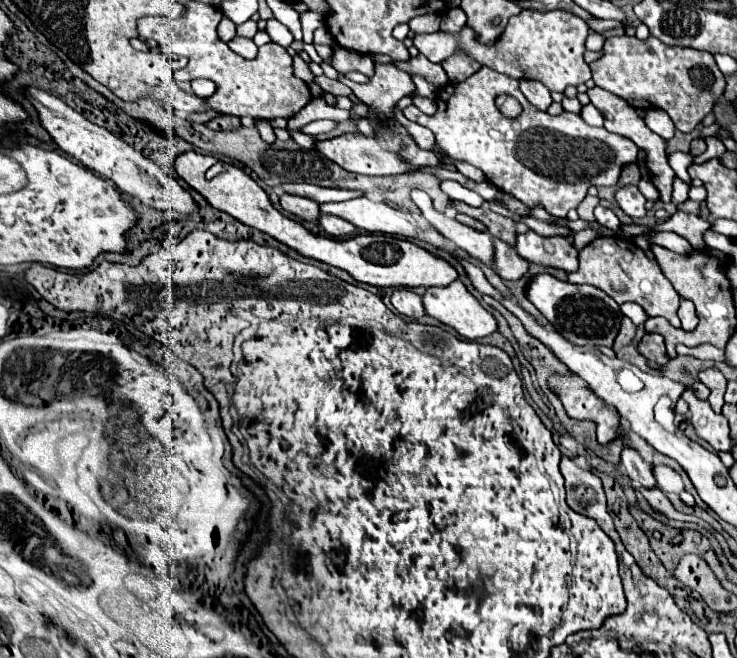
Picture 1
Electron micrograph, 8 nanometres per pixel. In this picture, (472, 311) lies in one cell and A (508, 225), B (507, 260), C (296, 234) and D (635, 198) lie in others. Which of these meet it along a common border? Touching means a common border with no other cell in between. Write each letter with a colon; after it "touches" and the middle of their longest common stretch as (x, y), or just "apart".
A: apart
B: apart
C: touches (443, 286)
D: apart

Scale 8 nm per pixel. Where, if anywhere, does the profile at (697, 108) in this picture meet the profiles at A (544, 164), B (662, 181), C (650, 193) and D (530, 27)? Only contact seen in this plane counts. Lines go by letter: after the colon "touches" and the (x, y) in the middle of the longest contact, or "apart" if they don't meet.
A: apart
B: touches (616, 95)
C: apart
D: touches (590, 70)

